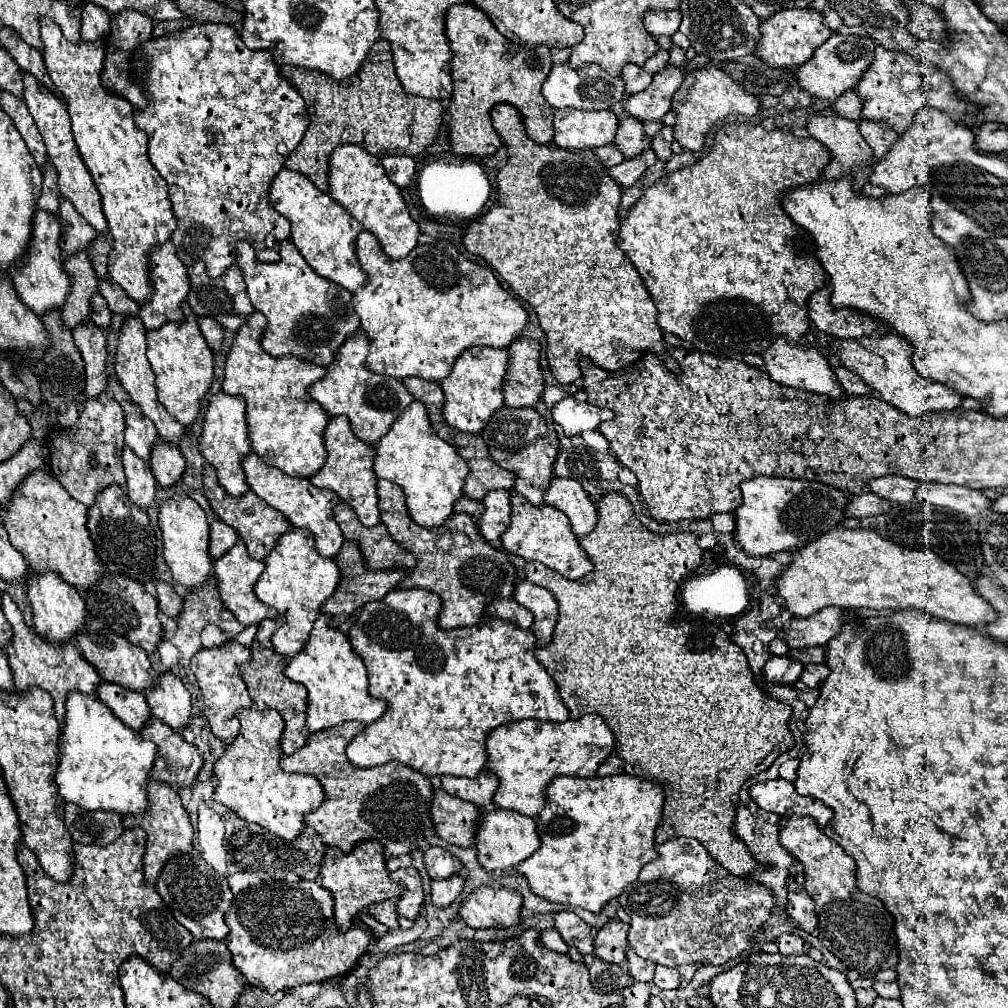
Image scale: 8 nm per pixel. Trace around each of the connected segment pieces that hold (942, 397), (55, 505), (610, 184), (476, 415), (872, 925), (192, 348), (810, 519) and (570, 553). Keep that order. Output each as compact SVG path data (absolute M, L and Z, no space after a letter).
M872 335L872 337L862 337L858 341L834 339L832 349L838 351L842 365L858 373L862 379L866 379L868 385L880 395L880 399L902 409L910 417L922 417L932 411L952 411L964 399L964 395L958 393L956 389L920 377L912 363L914 347L910 345L910 341L906 341L900 335L884 335L884 337Z
M40 469L38 473L32 473L14 493L14 501L10 503L10 509L4 517L4 527L10 535L10 543L22 551L26 557L28 565L36 573L46 573L46 571L58 571L58 575L72 587L82 587L82 589L94 589L98 581L104 577L106 569L102 567L102 561L96 555L96 547L90 539L90 531L86 527L88 523L88 509L80 501L68 495L68 491L60 485L60 481L52 475L50 469Z
M498 103L492 111L492 125L496 127L496 131L500 133L504 145L508 147L508 163L500 169L498 173L498 197L496 197L496 203L492 205L490 211L486 211L484 215L476 217L470 227L466 229L466 235L464 235L464 247L482 257L486 263L490 263L492 269L496 269L502 279L524 299L532 305L532 309L538 313L540 317L540 327L546 331L546 337L548 337L548 347L546 347L546 355L548 355L548 363L552 367L552 373L554 377L558 379L558 383L562 385L570 385L574 383L576 379L582 377L582 369L580 369L580 359L582 357L590 357L598 367L602 369L608 369L608 371L616 371L616 369L622 369L622 367L628 367L636 361L642 359L644 353L654 353L662 359L662 363L674 373L674 375L682 375L682 369L680 365L670 357L670 353L666 351L666 343L664 343L664 335L662 335L662 329L658 325L658 309L654 305L654 301L650 299L650 293L648 289L644 287L644 281L640 277L640 273L636 271L636 267L630 263L630 259L618 249L616 245L616 235L608 233L610 229L618 229L620 227L620 215L618 215L618 207L620 207L620 199L622 199L622 185L618 185L610 175L608 175L608 169L602 165L602 161L598 161L598 157L594 155L592 149L580 149L580 151L568 151L568 149L562 149L554 143L550 145L540 145L536 141L532 141L528 135L526 135L526 125L524 125L524 117L522 113L510 105L510 103Z
M470 347L452 367L452 373L440 383L444 389L444 419L450 427L464 433L480 433L490 417L504 407L504 381L508 373L510 355L506 349L494 347Z
M792 817L780 831L780 843L798 859L804 863L804 877L806 877L806 891L812 895L816 903L818 913L818 939L822 945L832 951L846 967L860 973L860 977L874 977L882 969L892 969L898 963L898 945L894 935L894 917L884 907L884 903L878 897L872 897L868 893L862 893L856 885L856 861L840 849L836 841L824 835L824 831L816 825L814 817Z
M188 309L184 315L186 315L184 323L166 323L156 331L148 331L146 357L156 373L160 403L176 421L190 427L198 417L202 399L214 381L214 355L200 333L198 319L192 313L192 309Z
M752 477L740 485L744 503L734 511L736 541L750 557L766 557L780 551L798 551L816 541L822 533L832 531L846 519L850 495L842 489L818 481L784 479L784 477Z
M518 493L512 497L512 525L502 535L502 547L526 561L540 561L550 569L556 569L566 579L580 579L594 569L592 559L580 547L578 537L574 537L568 517L550 505L534 507Z

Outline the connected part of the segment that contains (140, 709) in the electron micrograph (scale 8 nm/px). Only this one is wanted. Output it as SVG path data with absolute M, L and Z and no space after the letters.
M104 681L102 689L98 689L98 699L106 703L114 711L114 715L124 721L124 725L138 733L152 719L152 711L144 693L130 693L118 685Z

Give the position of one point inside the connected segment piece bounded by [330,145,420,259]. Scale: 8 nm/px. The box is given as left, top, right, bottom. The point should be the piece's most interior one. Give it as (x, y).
(358, 182)

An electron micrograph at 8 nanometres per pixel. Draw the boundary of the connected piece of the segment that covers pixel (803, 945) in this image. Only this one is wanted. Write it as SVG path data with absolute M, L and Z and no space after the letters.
M786 933L786 935L780 935L776 939L778 943L778 949L780 953L790 953L790 955L802 955L802 953L808 953L812 949L812 945L808 941L804 941L800 935L796 933Z

